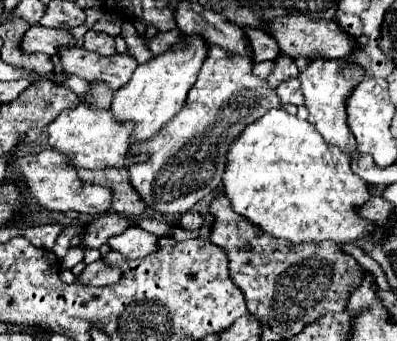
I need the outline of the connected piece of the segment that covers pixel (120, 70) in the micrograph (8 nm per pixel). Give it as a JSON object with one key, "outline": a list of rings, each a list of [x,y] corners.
{"outline":[[[79,47],[61,49],[61,53],[57,55],[65,73],[77,75],[87,81],[105,81],[111,89],[125,85],[137,67],[135,57],[131,55],[115,53],[113,57],[101,57],[99,53],[89,53]]]}

